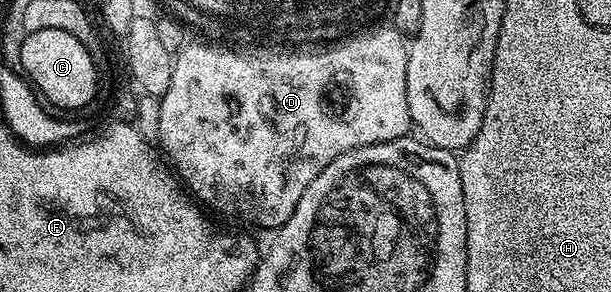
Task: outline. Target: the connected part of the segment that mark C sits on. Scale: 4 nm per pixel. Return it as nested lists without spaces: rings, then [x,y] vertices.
[[[39,27],[37,33],[27,33],[21,45],[19,67],[31,87],[48,104],[54,99],[87,99],[91,104],[96,102],[95,90],[99,87],[100,72],[95,66],[93,57],[89,57],[85,45],[81,45],[81,41],[73,37],[73,33],[48,27]]]

